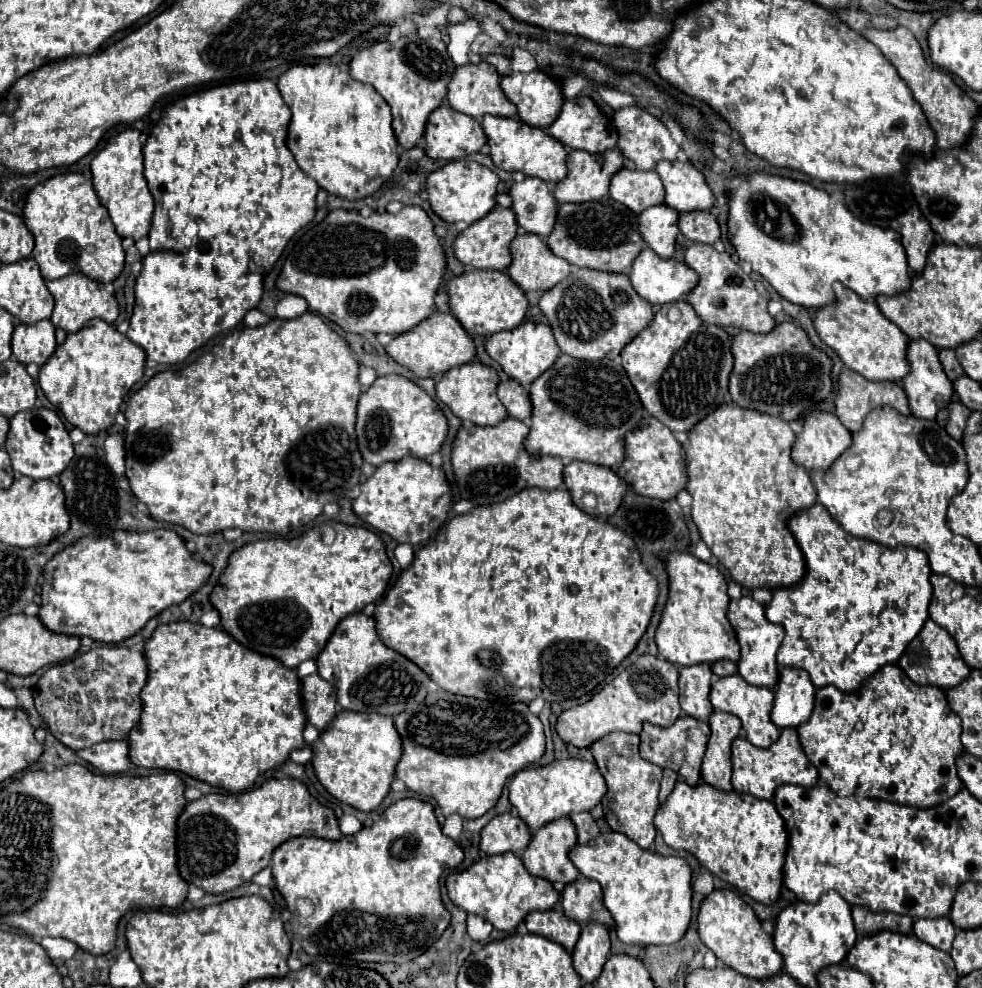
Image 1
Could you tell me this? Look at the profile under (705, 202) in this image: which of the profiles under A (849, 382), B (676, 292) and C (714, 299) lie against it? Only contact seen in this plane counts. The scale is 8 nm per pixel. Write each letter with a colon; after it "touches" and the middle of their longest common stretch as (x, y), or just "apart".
A: apart
B: apart
C: apart

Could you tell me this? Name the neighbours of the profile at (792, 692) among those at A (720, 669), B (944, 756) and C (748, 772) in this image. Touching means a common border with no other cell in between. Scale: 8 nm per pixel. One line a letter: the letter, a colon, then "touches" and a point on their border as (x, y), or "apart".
A: apart
B: touches (812, 711)
C: touches (789, 727)

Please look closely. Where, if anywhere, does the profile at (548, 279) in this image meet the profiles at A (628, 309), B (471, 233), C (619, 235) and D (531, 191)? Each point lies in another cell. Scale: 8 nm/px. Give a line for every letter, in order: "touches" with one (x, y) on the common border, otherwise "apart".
A: touches (559, 281)
B: touches (510, 252)
C: touches (556, 254)
D: touches (533, 233)

